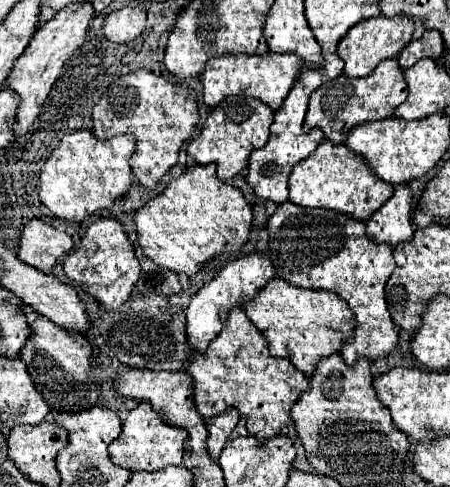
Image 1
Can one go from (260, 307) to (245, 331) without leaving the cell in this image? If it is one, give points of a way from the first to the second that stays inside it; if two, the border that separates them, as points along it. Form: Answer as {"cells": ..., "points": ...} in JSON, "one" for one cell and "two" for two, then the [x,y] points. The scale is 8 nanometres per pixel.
{"cells":"two","points":[[242,306],[251,322],[260,330],[260,333],[267,341],[269,354],[272,357],[290,359],[296,369],[309,376]]}

